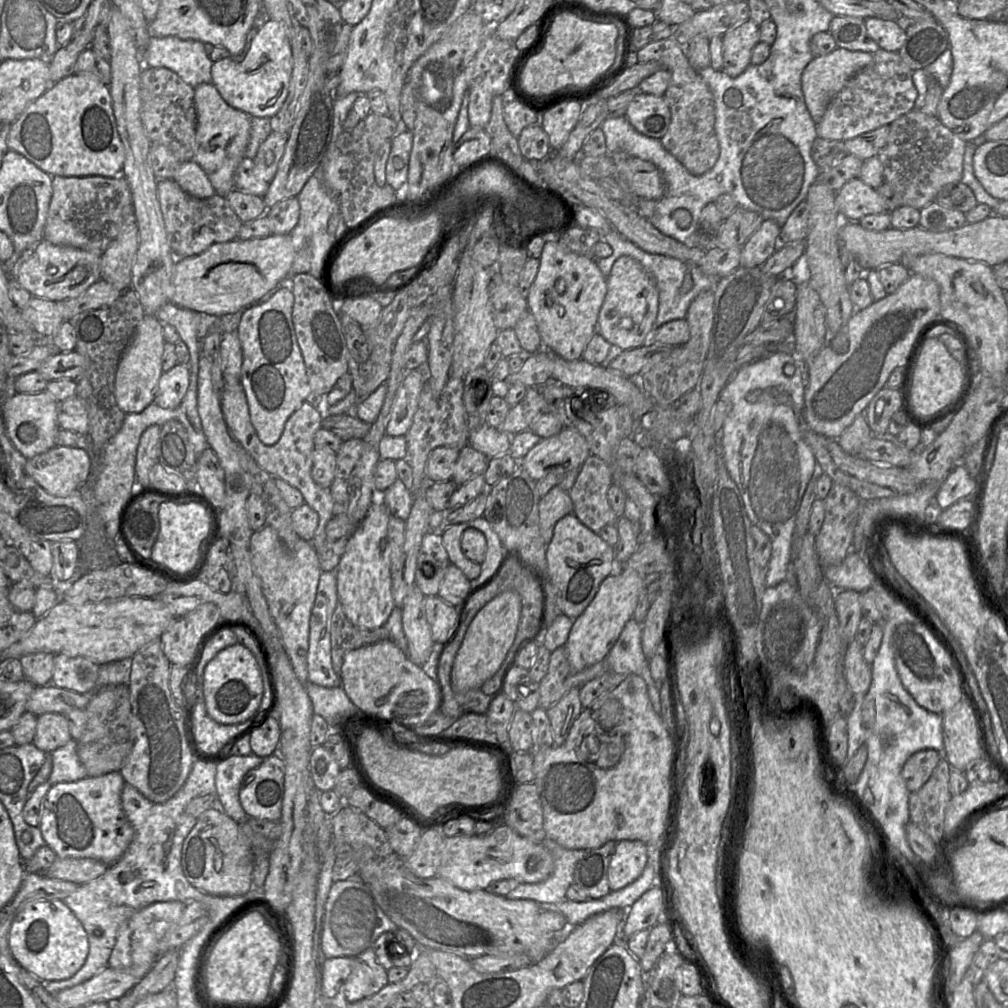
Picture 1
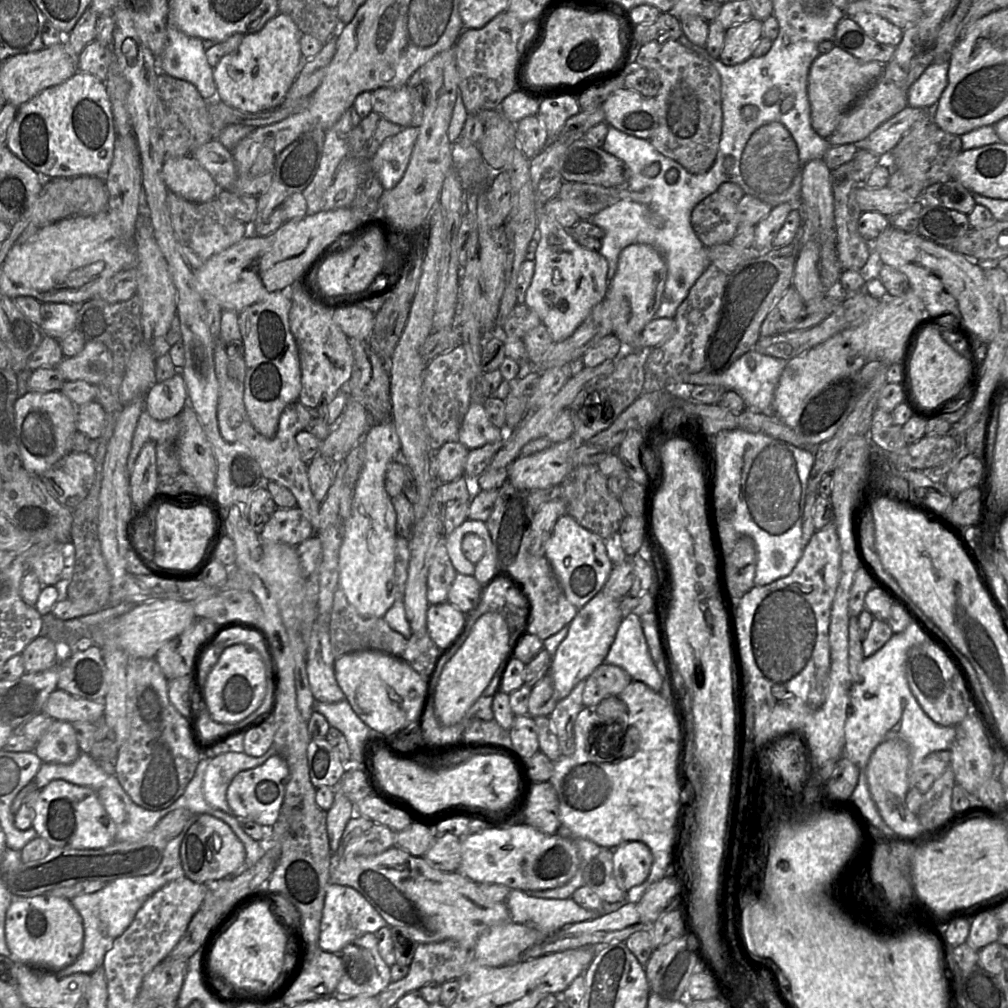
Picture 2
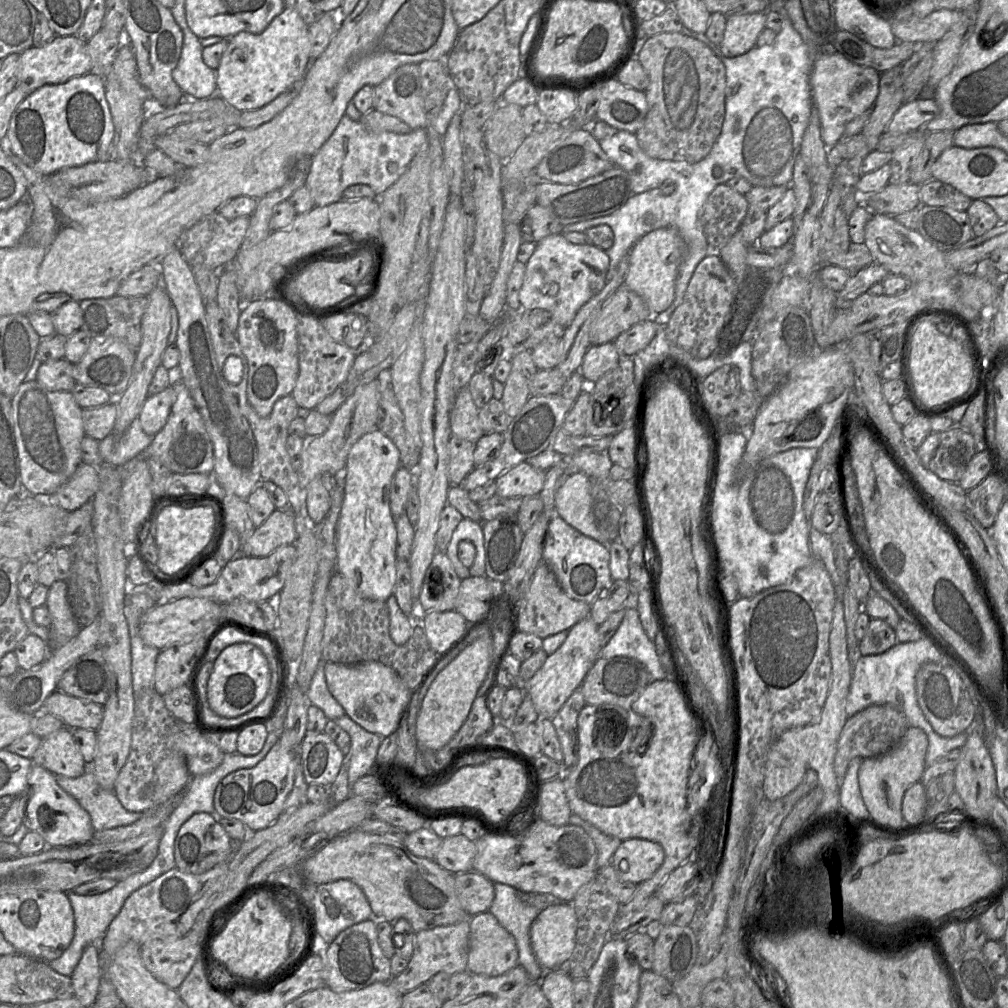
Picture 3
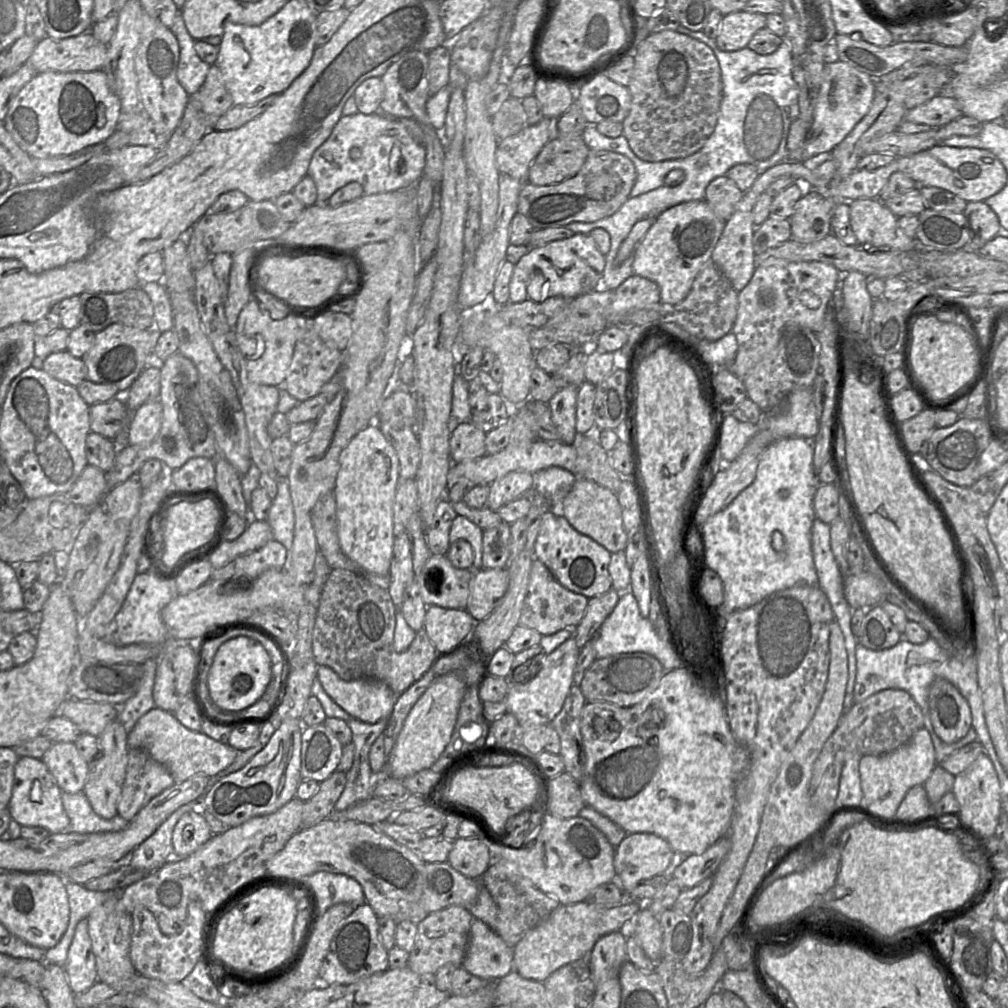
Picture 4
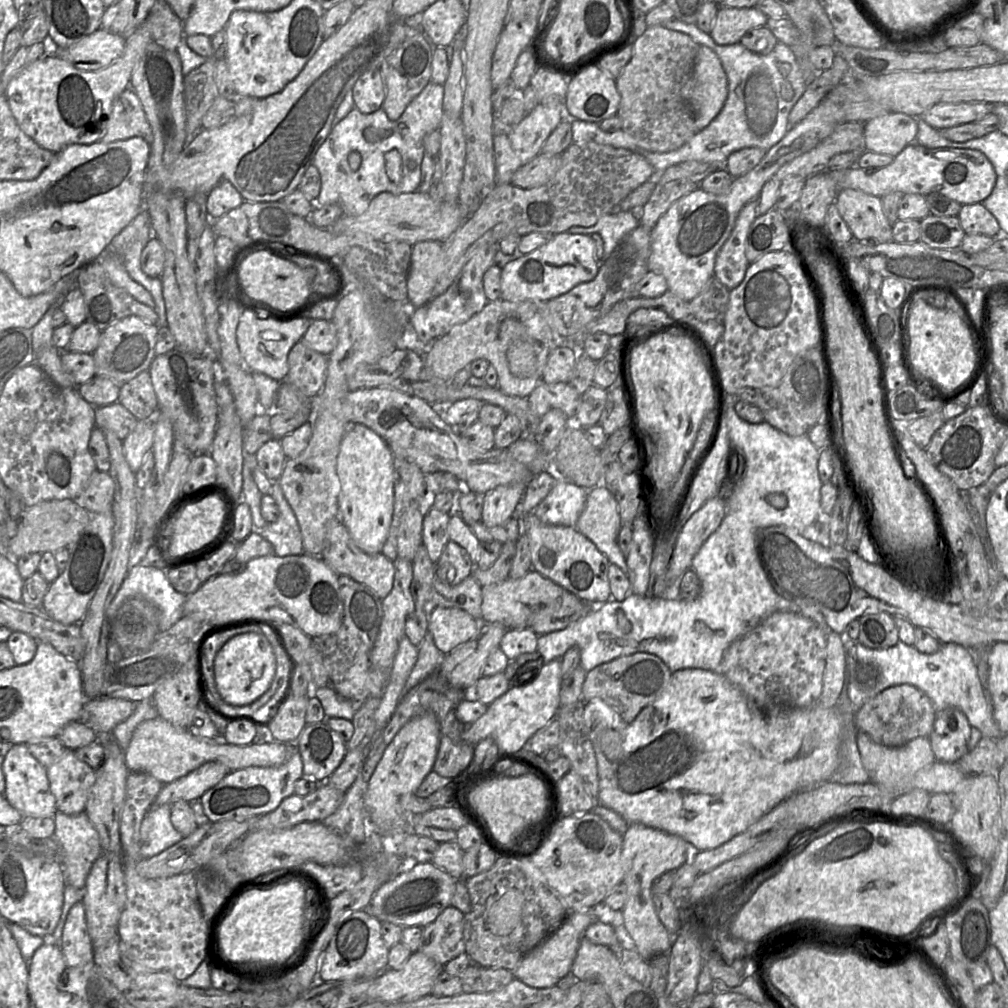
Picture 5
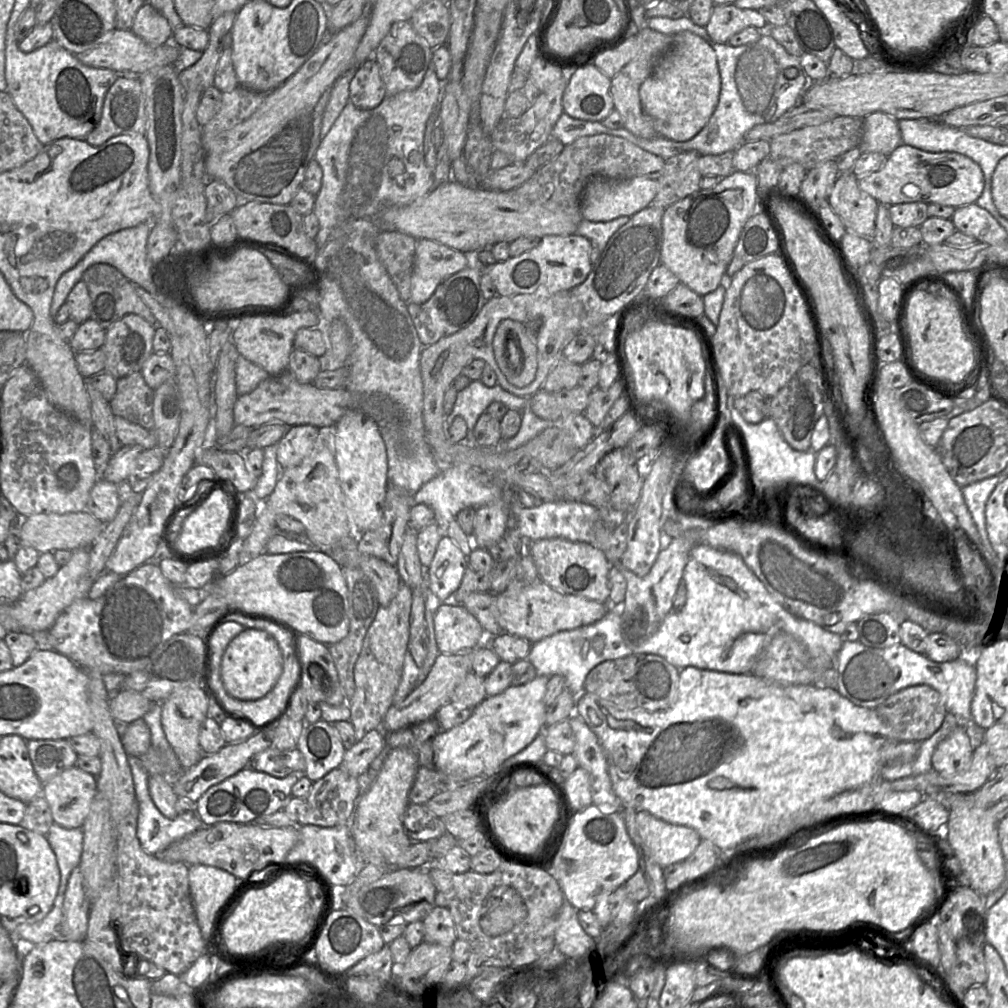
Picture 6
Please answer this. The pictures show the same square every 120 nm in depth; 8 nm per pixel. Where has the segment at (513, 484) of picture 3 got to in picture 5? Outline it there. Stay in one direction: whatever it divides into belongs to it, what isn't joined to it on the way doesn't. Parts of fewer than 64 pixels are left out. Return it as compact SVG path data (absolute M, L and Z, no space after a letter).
M527 483L498 486L485 494L481 522L491 528L501 525L514 516L517 505L523 498Z

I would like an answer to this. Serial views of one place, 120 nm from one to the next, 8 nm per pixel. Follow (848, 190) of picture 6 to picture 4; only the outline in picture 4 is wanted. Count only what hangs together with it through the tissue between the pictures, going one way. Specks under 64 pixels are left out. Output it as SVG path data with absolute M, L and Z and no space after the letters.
M858 199L849 204L851 228L863 251L909 251L919 247L898 226L898 218L879 199Z

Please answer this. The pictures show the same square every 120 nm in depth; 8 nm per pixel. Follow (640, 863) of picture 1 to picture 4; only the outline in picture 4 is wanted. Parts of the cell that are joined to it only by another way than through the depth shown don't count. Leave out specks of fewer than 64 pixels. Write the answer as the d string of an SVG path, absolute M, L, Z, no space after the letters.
M627 834L614 855L616 880L625 892L625 900L640 881L663 874L673 856L670 844L656 834Z

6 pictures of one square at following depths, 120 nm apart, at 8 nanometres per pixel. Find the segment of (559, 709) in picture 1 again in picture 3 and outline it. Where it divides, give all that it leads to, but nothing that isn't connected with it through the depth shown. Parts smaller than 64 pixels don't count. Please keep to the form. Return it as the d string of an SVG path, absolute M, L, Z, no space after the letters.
M579 686L551 718L561 744L564 770L578 762L578 716L585 705L582 686Z

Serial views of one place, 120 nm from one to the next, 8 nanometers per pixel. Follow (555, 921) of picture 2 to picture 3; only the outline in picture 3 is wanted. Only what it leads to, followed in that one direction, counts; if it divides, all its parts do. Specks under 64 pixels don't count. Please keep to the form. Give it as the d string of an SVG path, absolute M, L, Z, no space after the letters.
M494 883L495 897L489 908L499 923L513 935L516 940L518 950L518 965L522 966L532 981L538 982L545 974L545 970L538 963L530 942L530 928L535 918L540 914L543 909L524 902L520 898L522 892L512 886L503 883Z

